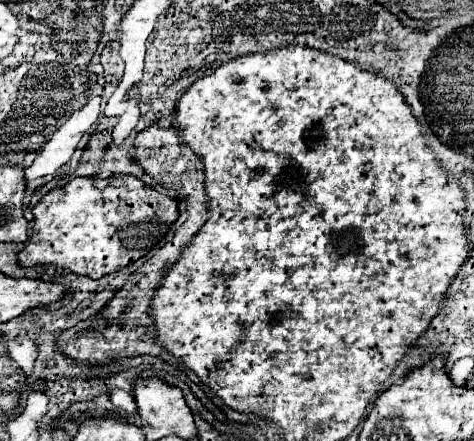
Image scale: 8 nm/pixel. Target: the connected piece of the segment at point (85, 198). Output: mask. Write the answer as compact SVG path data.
M114 175L108 179L88 179L78 177L66 183L64 187L50 189L38 205L32 207L34 227L26 247L18 253L18 263L22 267L32 265L56 265L60 269L72 271L76 275L86 275L92 279L100 279L102 275L114 273L128 263L144 257L168 231L168 227L176 221L178 209L176 199L162 195L148 187L142 179L132 175Z

